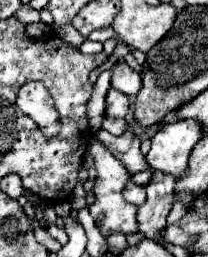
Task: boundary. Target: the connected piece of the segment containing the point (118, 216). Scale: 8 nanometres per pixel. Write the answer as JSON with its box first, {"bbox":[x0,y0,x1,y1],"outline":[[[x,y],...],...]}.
{"bbox":[88,141,138,235],"outline":[[[92,141],[88,151],[94,157],[94,167],[96,167],[96,173],[98,173],[96,175],[96,187],[94,187],[96,201],[90,205],[90,215],[94,217],[98,229],[102,231],[102,235],[106,235],[110,231],[120,231],[120,233],[126,233],[126,235],[138,231],[138,225],[136,225],[136,211],[138,211],[138,207],[130,205],[124,199],[124,195],[122,195],[124,185],[130,179],[128,169],[112,153],[108,153],[108,149],[100,141]]]}

